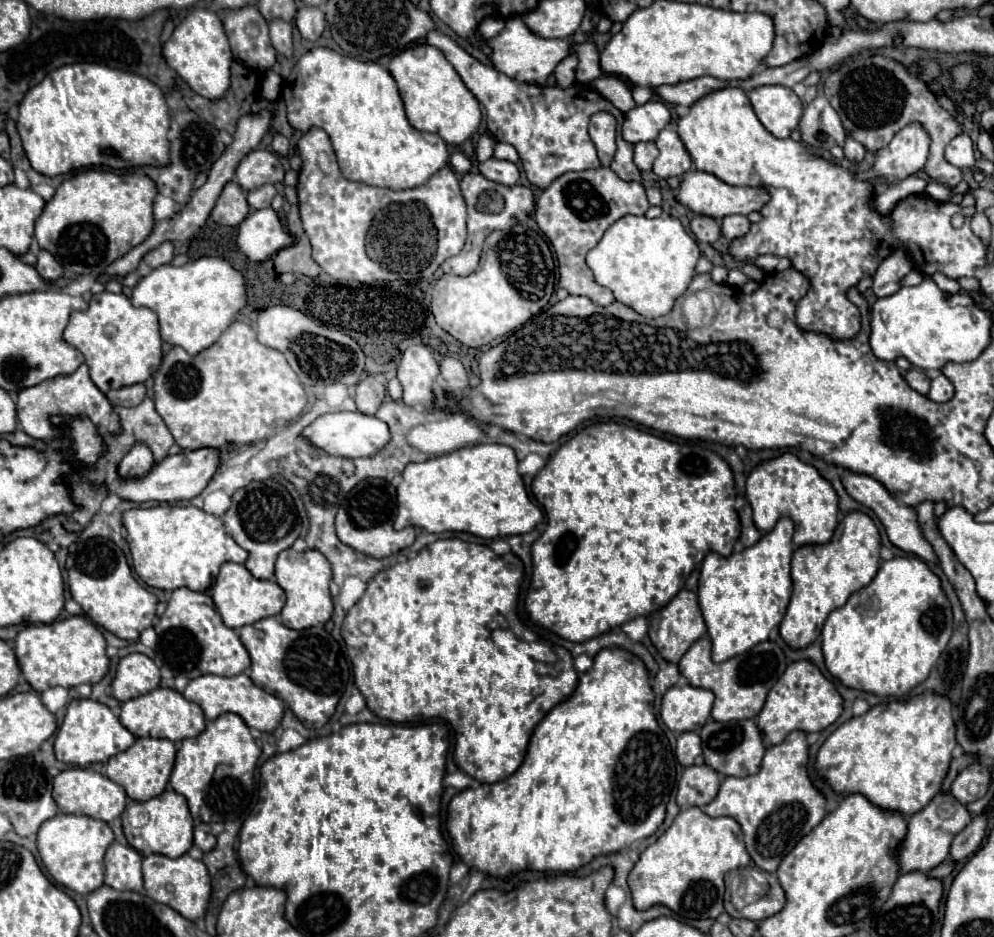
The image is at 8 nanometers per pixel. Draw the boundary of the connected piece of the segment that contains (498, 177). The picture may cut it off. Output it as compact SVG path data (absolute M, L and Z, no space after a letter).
M490 157L490 159L482 161L482 163L478 163L478 169L486 179L502 183L502 185L516 185L516 181L520 177L520 171L518 171L518 167L514 163L500 161L496 157Z

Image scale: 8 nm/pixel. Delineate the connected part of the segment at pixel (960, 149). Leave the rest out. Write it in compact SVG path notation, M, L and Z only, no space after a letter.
M958 135L954 137L946 149L944 149L944 157L946 161L950 161L954 167L960 167L960 169L968 169L968 167L974 167L974 149L972 149L972 139L968 135Z

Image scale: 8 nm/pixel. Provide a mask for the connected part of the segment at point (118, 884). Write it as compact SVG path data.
M112 843L104 857L104 883L116 891L142 891L142 855L120 843Z

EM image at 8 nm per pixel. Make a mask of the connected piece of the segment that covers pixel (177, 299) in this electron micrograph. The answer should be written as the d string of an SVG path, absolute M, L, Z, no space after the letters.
M200 257L182 267L160 265L132 289L132 305L148 307L158 315L162 341L186 349L190 355L210 347L246 305L244 277L220 257Z

